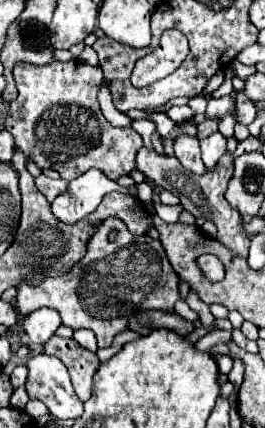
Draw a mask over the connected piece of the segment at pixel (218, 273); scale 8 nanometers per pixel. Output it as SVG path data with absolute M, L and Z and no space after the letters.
M202 255L202 257L198 257L196 263L198 263L202 275L210 283L218 283L218 281L224 279L224 265L220 263L218 257L214 257L214 255Z

